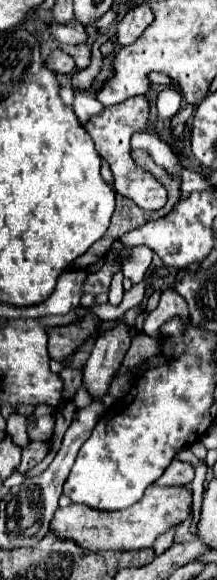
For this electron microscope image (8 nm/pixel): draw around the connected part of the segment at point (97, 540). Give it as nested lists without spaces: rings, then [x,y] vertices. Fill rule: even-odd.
[[[149,486],[143,498],[125,510],[103,512],[89,508],[85,504],[71,502],[67,508],[59,508],[55,512],[51,530],[57,532],[59,538],[71,538],[77,544],[83,544],[83,548],[93,552],[139,550],[153,546],[153,542],[163,532],[167,532],[167,528],[181,526],[191,516],[191,504],[193,504],[193,490],[187,486],[169,486],[169,488]]]

